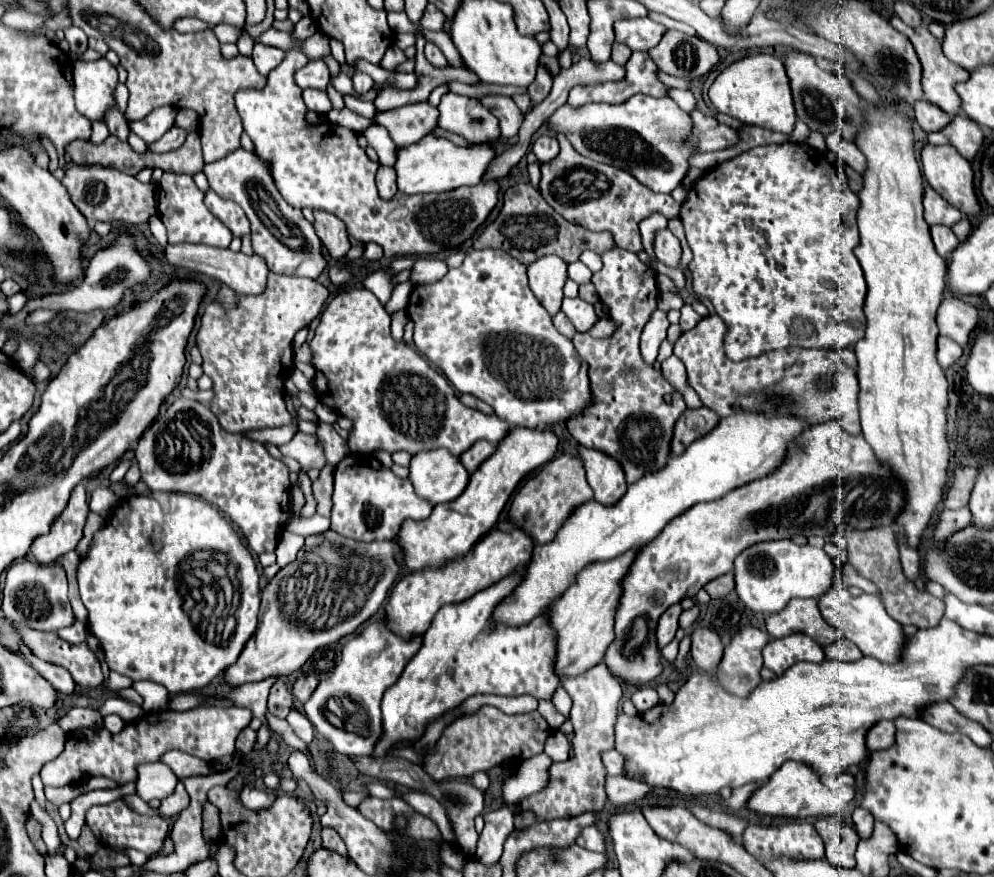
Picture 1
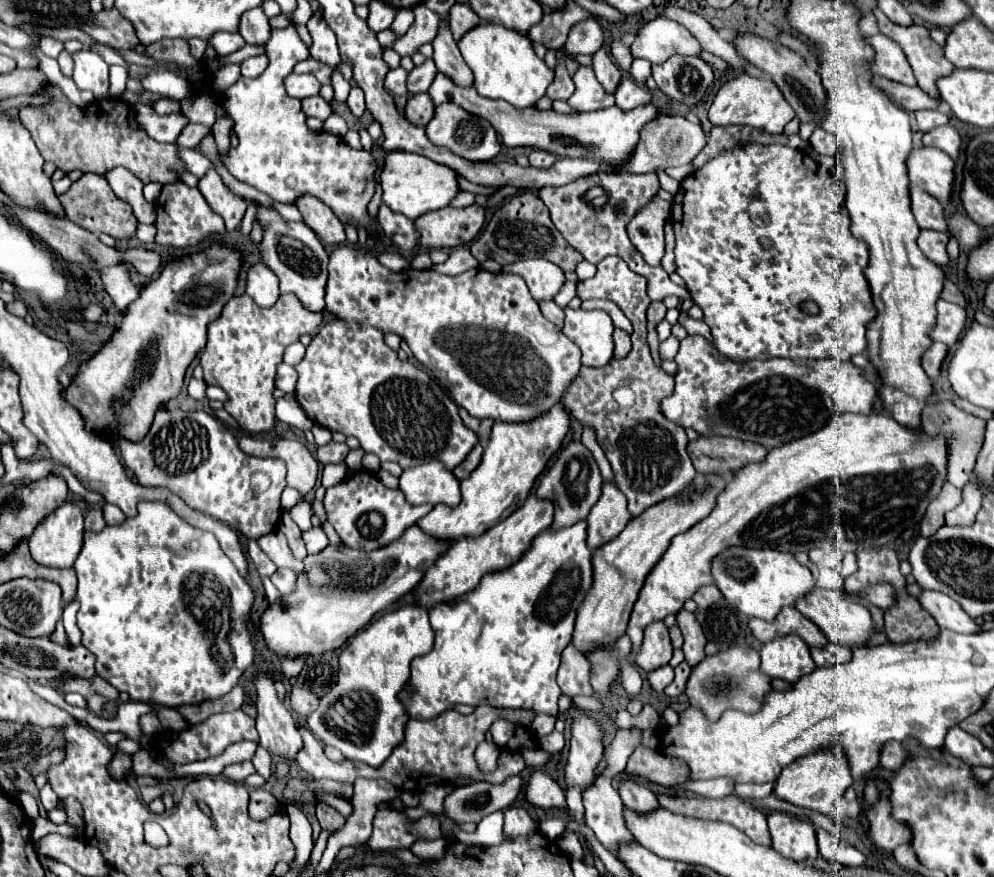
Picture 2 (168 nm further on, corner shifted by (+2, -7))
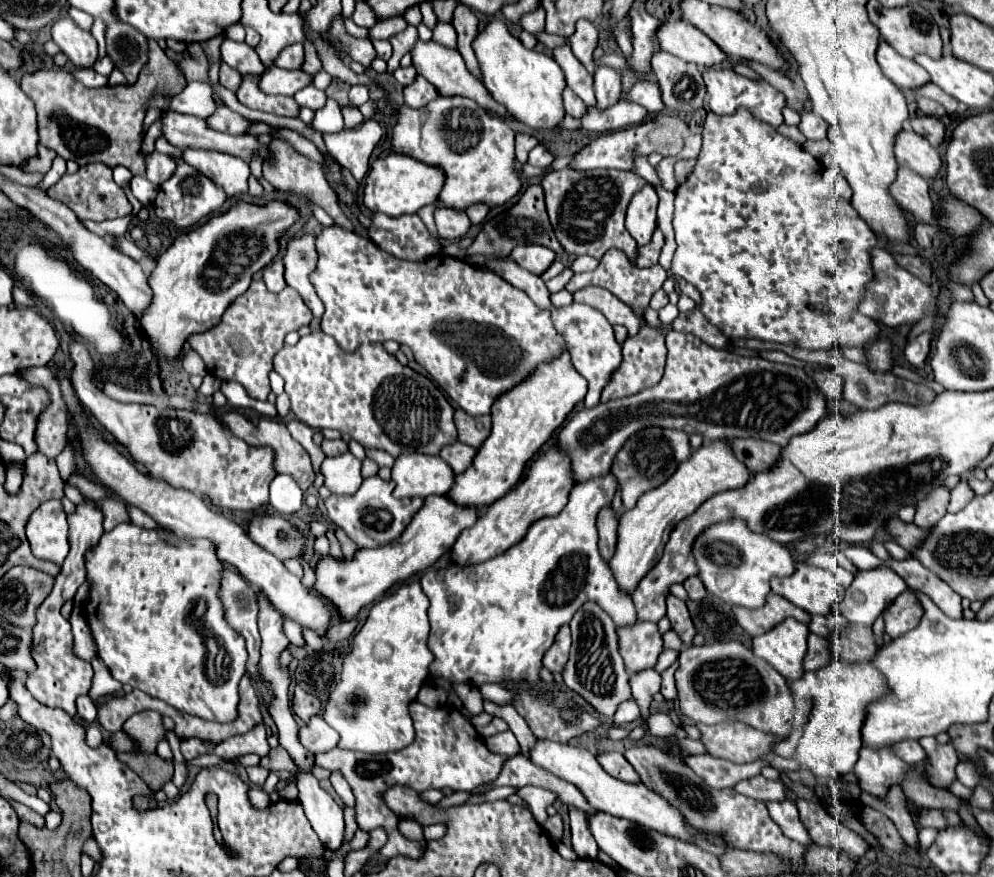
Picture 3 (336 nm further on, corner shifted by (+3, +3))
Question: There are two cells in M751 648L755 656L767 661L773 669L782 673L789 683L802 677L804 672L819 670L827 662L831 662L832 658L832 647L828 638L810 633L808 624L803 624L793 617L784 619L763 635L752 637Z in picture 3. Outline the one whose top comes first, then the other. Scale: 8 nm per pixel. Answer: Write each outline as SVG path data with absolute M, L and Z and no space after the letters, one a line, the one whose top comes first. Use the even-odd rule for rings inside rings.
M789 617L767 633L752 637L751 648L755 656L767 661L790 683L804 675L803 659L807 654L808 635L808 624Z
M810 633L808 635L807 654L803 659L804 672L817 671L820 667L824 667L827 662L831 662L832 647L826 637L820 637Z

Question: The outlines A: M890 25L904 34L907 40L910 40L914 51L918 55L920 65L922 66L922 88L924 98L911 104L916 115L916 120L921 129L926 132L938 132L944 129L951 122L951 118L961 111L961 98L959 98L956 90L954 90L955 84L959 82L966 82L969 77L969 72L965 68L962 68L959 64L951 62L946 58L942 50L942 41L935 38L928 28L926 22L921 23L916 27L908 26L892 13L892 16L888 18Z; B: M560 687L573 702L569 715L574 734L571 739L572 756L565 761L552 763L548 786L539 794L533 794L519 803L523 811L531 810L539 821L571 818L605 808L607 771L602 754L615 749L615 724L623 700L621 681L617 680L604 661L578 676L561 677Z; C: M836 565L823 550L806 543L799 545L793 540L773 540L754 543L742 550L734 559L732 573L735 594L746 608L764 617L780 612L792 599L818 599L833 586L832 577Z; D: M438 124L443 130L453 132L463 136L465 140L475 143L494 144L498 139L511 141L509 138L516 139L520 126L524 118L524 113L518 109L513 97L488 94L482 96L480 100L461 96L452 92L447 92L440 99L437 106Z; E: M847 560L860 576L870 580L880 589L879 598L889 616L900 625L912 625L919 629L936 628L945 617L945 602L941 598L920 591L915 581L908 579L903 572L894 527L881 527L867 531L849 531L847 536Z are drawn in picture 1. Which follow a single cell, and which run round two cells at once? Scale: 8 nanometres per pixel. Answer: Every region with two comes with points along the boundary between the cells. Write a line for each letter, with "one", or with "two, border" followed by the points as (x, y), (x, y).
A: two, border (923, 98), (938, 106), (952, 116)
B: one
C: one
D: two, border (478, 101), (497, 120), (502, 138)
E: one

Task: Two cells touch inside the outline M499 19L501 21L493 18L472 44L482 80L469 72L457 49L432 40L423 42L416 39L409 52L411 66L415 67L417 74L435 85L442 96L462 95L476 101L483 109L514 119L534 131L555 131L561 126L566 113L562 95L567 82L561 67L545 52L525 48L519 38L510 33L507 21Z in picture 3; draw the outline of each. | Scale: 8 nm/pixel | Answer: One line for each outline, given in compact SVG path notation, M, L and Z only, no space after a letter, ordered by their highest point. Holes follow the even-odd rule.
M493 18L484 30L477 34L472 47L479 62L482 82L510 119L523 123L534 131L555 131L565 117L563 90L567 82L563 71L553 57L545 52L525 48L519 38L510 33L507 21Z
M416 39L413 47L409 52L411 66L415 67L417 74L422 75L425 79L435 85L437 92L442 96L462 95L476 101L483 109L488 109L500 117L509 119L507 110L495 101L484 87L482 80L476 79L472 73L467 69L463 57L459 54L457 49L445 47L436 41L423 42L421 39Z

